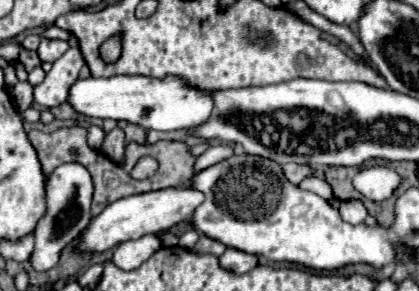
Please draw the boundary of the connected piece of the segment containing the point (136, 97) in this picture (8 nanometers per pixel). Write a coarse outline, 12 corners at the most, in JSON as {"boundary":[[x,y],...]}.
{"boundary":[[176,76],[76,80],[66,104],[146,130],[202,124],[210,92]]}

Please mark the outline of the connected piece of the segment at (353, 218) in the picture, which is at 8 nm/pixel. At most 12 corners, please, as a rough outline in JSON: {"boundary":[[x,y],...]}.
{"boundary":[[360,200],[340,204],[340,216],[348,224],[362,224],[368,210]]}

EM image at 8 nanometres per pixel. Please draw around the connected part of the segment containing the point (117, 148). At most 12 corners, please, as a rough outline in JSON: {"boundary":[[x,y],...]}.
{"boundary":[[114,128],[102,142],[102,152],[120,162],[124,156],[124,130]]}

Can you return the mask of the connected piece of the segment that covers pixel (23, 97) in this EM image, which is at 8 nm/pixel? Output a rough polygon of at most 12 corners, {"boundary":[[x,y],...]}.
{"boundary":[[18,82],[12,88],[14,106],[20,112],[32,106],[34,88],[30,82]]}

